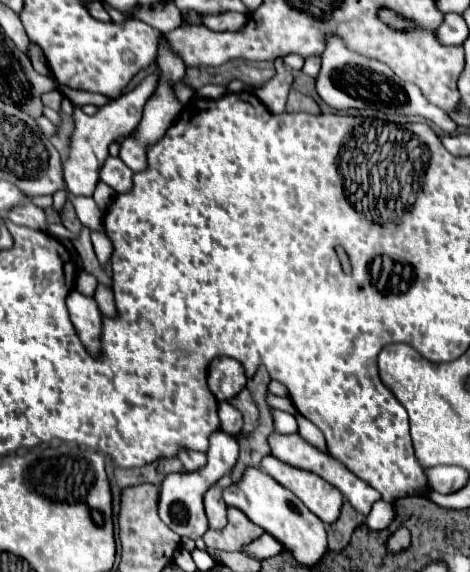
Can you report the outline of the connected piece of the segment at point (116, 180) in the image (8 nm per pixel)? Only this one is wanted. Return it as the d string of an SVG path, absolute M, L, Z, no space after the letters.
M109 156L107 162L101 166L99 174L101 174L101 182L111 186L115 192L129 192L129 188L133 186L131 182L133 172L123 164L121 158Z

